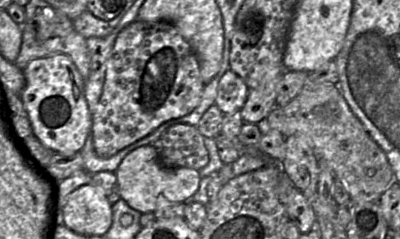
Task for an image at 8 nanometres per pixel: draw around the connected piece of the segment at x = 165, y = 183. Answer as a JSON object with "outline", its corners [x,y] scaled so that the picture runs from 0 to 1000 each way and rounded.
{"outline":[[[378,603],[345,615],[320,640],[288,724],[303,833],[353,891],[385,887],[398,866],[420,854],[478,845],[478,828],[498,791],[500,757],[508,745],[488,707],[413,703],[398,678],[393,632]]]}

